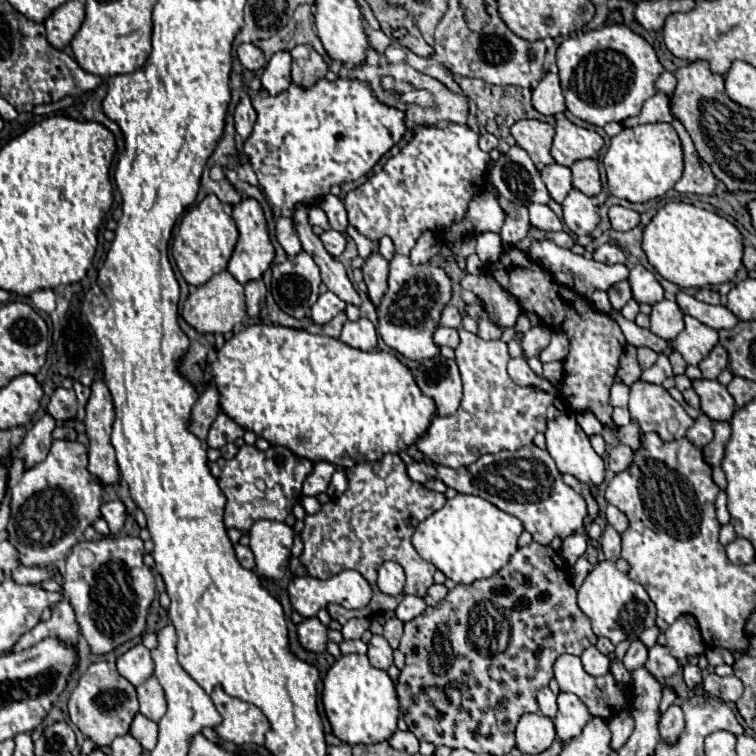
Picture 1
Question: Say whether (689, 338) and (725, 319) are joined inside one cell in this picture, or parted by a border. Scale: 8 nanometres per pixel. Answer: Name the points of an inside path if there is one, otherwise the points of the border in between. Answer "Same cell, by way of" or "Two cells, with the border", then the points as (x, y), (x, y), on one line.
Two cells, with the border (684, 315), (693, 316), (699, 322), (718, 331)

